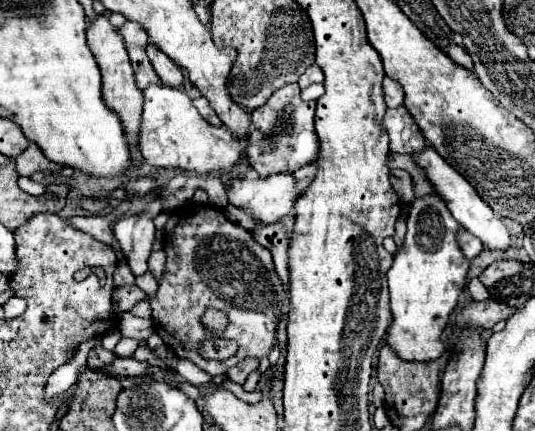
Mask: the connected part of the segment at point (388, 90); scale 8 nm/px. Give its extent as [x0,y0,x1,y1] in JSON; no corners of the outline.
[383,76,404,108]

